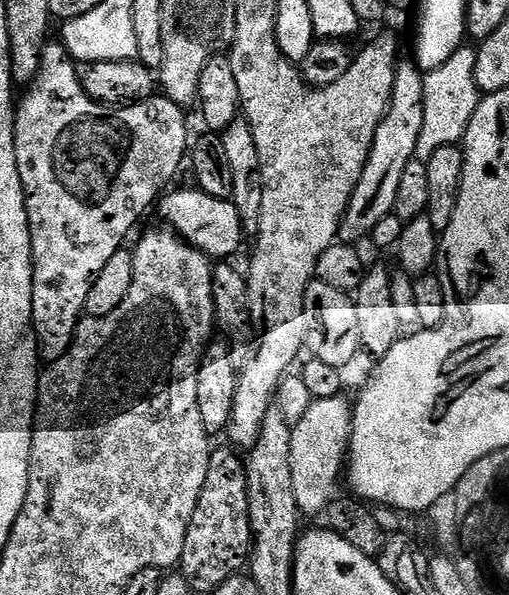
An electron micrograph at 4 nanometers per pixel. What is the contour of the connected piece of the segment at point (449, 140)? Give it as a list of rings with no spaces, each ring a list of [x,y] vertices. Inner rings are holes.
[[[469,46],[458,48],[442,67],[427,73],[423,80],[425,92],[424,125],[417,143],[415,159],[426,163],[441,146],[458,144],[466,134],[472,114],[478,109],[481,93],[475,84],[477,51]]]

